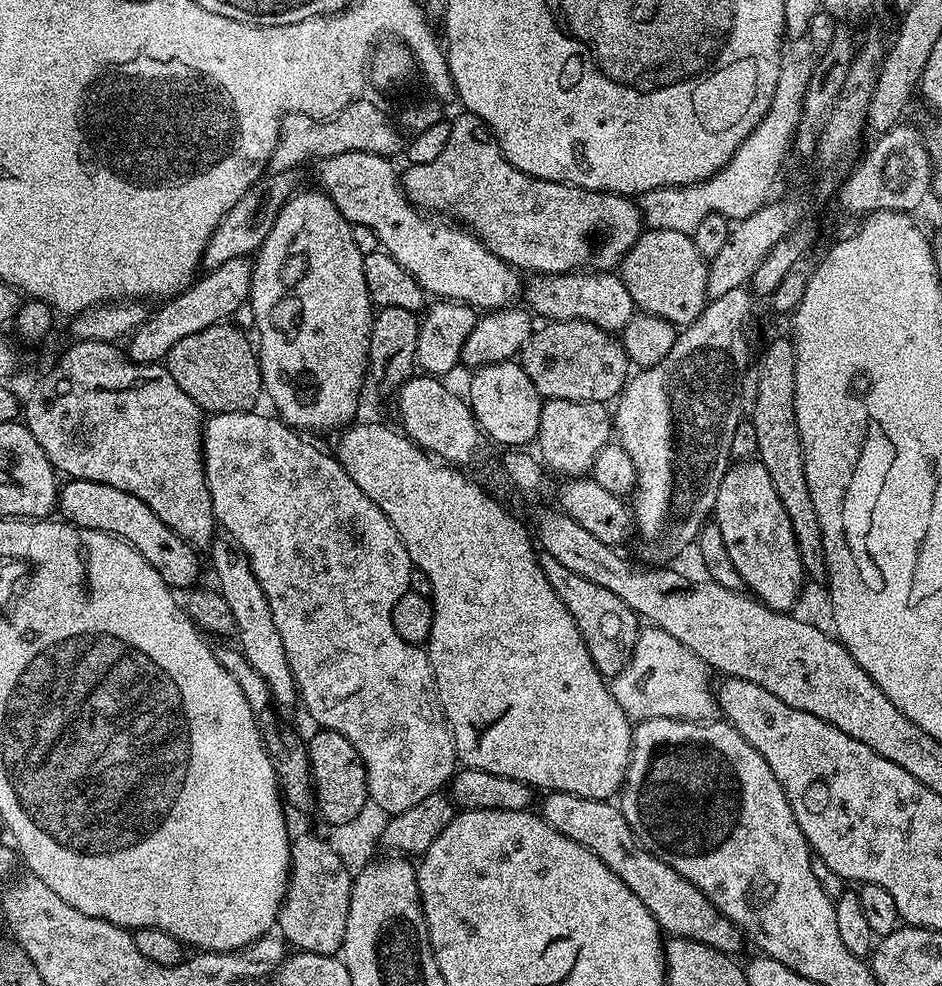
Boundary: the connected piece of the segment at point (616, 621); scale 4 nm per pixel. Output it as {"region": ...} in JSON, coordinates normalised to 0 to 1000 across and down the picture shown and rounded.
{"region":[[[576,559],[572,566],[584,594],[588,594],[588,602],[597,606],[597,615],[601,615],[605,627],[609,627],[631,675],[642,688],[655,686],[666,675],[675,654],[675,644],[682,636],[675,622],[660,611],[660,606],[656,606],[656,602],[643,598],[643,594],[635,594],[635,590],[626,590],[626,586],[609,582],[609,578],[601,578],[592,566],[584,566],[584,562]]]}

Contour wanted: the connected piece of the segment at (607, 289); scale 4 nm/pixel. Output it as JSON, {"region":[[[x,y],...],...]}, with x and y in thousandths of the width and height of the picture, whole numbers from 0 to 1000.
{"region":[[[584,276],[566,279],[564,283],[557,292],[555,289],[554,300],[561,303],[559,311],[570,322],[579,320],[579,326],[621,325],[641,337],[658,339],[673,318],[669,294],[665,294],[662,285],[650,276]]]}

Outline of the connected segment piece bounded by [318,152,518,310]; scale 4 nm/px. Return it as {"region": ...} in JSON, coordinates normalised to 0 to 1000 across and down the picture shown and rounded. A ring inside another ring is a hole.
{"region":[[[392,154],[351,158],[339,163],[339,190],[348,196],[370,227],[393,229],[393,233],[401,237],[404,253],[414,257],[423,270],[430,272],[455,301],[496,306],[506,314],[540,311],[547,305],[544,303],[550,300],[549,273],[530,264],[514,246],[492,230],[455,221],[441,207],[434,207],[427,198],[423,170],[420,174],[416,165],[411,158]]]}

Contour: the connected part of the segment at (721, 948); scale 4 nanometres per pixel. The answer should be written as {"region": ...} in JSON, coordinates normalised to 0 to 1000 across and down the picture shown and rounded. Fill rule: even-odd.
{"region":[[[583,802],[579,807],[582,808],[577,811],[575,827],[581,836],[588,838],[592,846],[601,846],[601,850],[622,858],[622,862],[648,878],[648,882],[656,886],[656,890],[660,890],[660,895],[665,895],[665,899],[669,899],[677,911],[682,911],[682,919],[690,923],[699,939],[710,950],[740,953],[763,966],[781,968],[788,954],[788,946],[781,937],[766,928],[754,915],[754,911],[741,903],[741,899],[724,890],[720,882],[707,878],[707,874],[684,861],[653,814],[600,803]]]}

